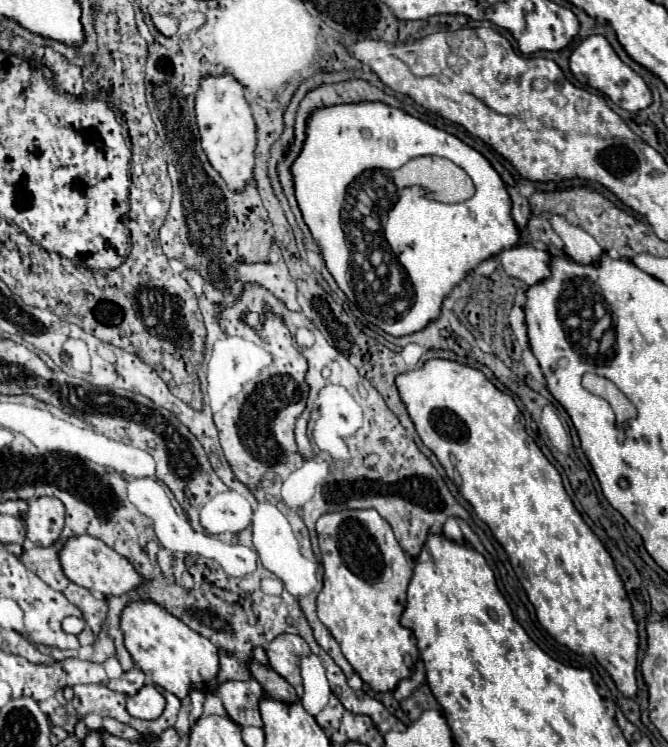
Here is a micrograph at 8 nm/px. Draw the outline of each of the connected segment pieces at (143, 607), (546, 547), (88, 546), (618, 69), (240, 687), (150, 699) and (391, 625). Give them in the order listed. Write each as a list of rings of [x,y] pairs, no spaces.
[[[154,600],[128,602],[120,616],[120,630],[124,634],[124,646],[134,662],[158,686],[176,694],[178,698],[188,696],[190,690],[208,694],[204,690],[208,684],[202,682],[212,682],[218,672],[218,650],[208,638],[188,628],[180,618],[166,612]]]
[[[430,358],[424,362],[422,370],[398,374],[396,386],[424,446],[436,454],[448,478],[458,486],[478,518],[488,524],[494,538],[506,550],[520,584],[536,608],[538,622],[556,642],[578,654],[594,656],[612,676],[618,690],[624,696],[634,696],[638,626],[624,584],[604,544],[574,508],[558,470],[524,430],[524,416],[512,396],[500,392],[482,370],[446,358]]]
[[[88,534],[68,538],[66,544],[58,550],[58,558],[60,558],[60,566],[68,580],[72,580],[74,584],[80,584],[88,590],[100,592],[104,596],[124,594],[142,582],[142,578],[136,574],[136,570],[124,556],[116,554],[102,540],[88,536]]]
[[[604,36],[584,38],[580,42],[580,46],[570,56],[570,70],[578,82],[600,90],[622,110],[638,112],[638,110],[644,110],[652,104],[652,92],[646,86],[646,82],[618,58],[618,54],[612,50],[610,42]]]
[[[228,680],[222,684],[214,684],[208,690],[222,700],[228,716],[236,724],[262,728],[258,700],[264,696],[264,690],[256,680],[248,680],[248,682]]]
[[[142,686],[134,696],[128,698],[128,712],[134,718],[142,718],[142,720],[154,720],[162,714],[164,710],[164,696],[158,692],[156,686]]]
[[[372,508],[368,510],[338,510],[338,512],[328,512],[324,516],[318,518],[316,522],[316,532],[318,532],[318,542],[320,542],[320,550],[322,550],[322,566],[324,566],[324,588],[320,590],[318,594],[318,618],[322,620],[322,624],[330,630],[330,634],[336,638],[336,642],[340,644],[346,660],[352,664],[352,668],[360,674],[360,678],[374,690],[374,692],[388,692],[388,690],[394,690],[398,686],[400,680],[408,678],[414,670],[414,664],[418,660],[418,650],[416,650],[416,638],[412,634],[412,630],[408,628],[402,628],[400,626],[400,614],[406,606],[406,588],[408,588],[408,582],[412,578],[412,564],[408,562],[408,556],[406,552],[400,548],[394,532],[392,532],[392,526]]]

